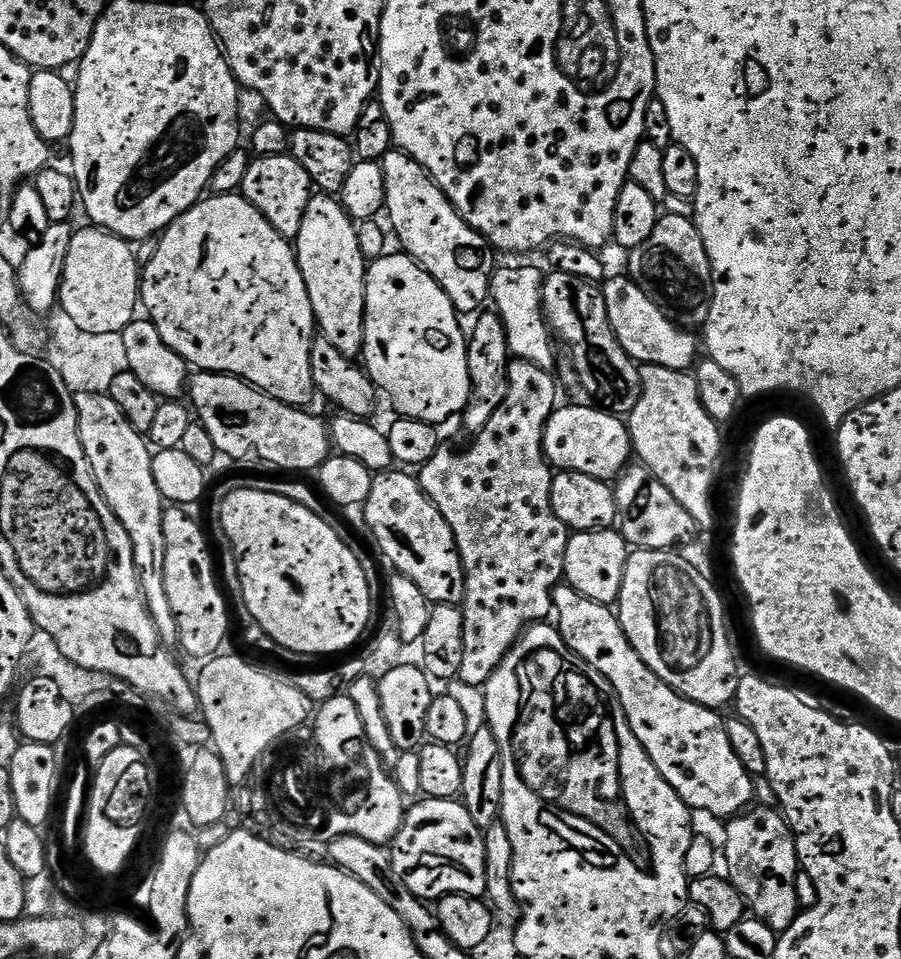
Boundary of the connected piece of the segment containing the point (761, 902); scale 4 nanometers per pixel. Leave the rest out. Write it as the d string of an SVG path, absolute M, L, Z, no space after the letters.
M749 807L738 816L731 817L727 821L728 829L724 832L724 848L722 844L722 860L728 863L727 879L740 891L744 897L744 903L750 909L755 919L763 920L777 934L785 932L802 909L796 893L796 878L801 875L800 859L796 857L796 839L792 837L792 831L788 821L775 807L756 808Z

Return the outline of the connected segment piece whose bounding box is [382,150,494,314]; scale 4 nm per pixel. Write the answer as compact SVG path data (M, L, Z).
M393 150L391 152L387 152L384 155L384 159L382 161L384 165L384 173L386 174L386 202L384 203L384 207L386 209L386 217L388 216L387 223L390 225L392 223L391 231L394 233L396 231L396 236L400 239L400 244L405 253L411 256L416 263L421 264L425 270L432 275L434 278L434 282L438 282L438 286L442 286L442 290L446 290L446 294L450 298L450 302L453 306L455 306L457 313L465 314L464 312L472 312L471 314L476 314L481 311L490 300L490 293L492 291L492 274L494 271L494 263L492 264L492 256L494 257L494 249L491 244L488 243L488 239L482 235L478 230L474 230L469 224L466 223L465 220L461 218L458 214L458 210L454 205L451 204L450 201L446 198L446 194L443 192L440 187L437 186L435 182L432 181L431 176L428 175L428 172L422 165L418 162L414 162L414 158L410 158L405 154L405 152L401 152L399 150Z

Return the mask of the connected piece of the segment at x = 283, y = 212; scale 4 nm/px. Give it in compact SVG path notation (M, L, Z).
M290 154L282 156L256 156L246 170L242 195L282 234L288 241L295 241L298 230L302 230L302 220L306 206L310 206L314 195L314 185L310 174L298 166Z

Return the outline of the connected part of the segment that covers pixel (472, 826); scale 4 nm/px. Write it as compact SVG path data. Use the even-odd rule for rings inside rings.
M420 798L416 805L409 807L404 814L404 821L398 834L390 845L392 872L405 888L411 890L421 902L439 902L446 896L483 897L486 893L486 850L484 832L470 818L459 799L429 800Z

